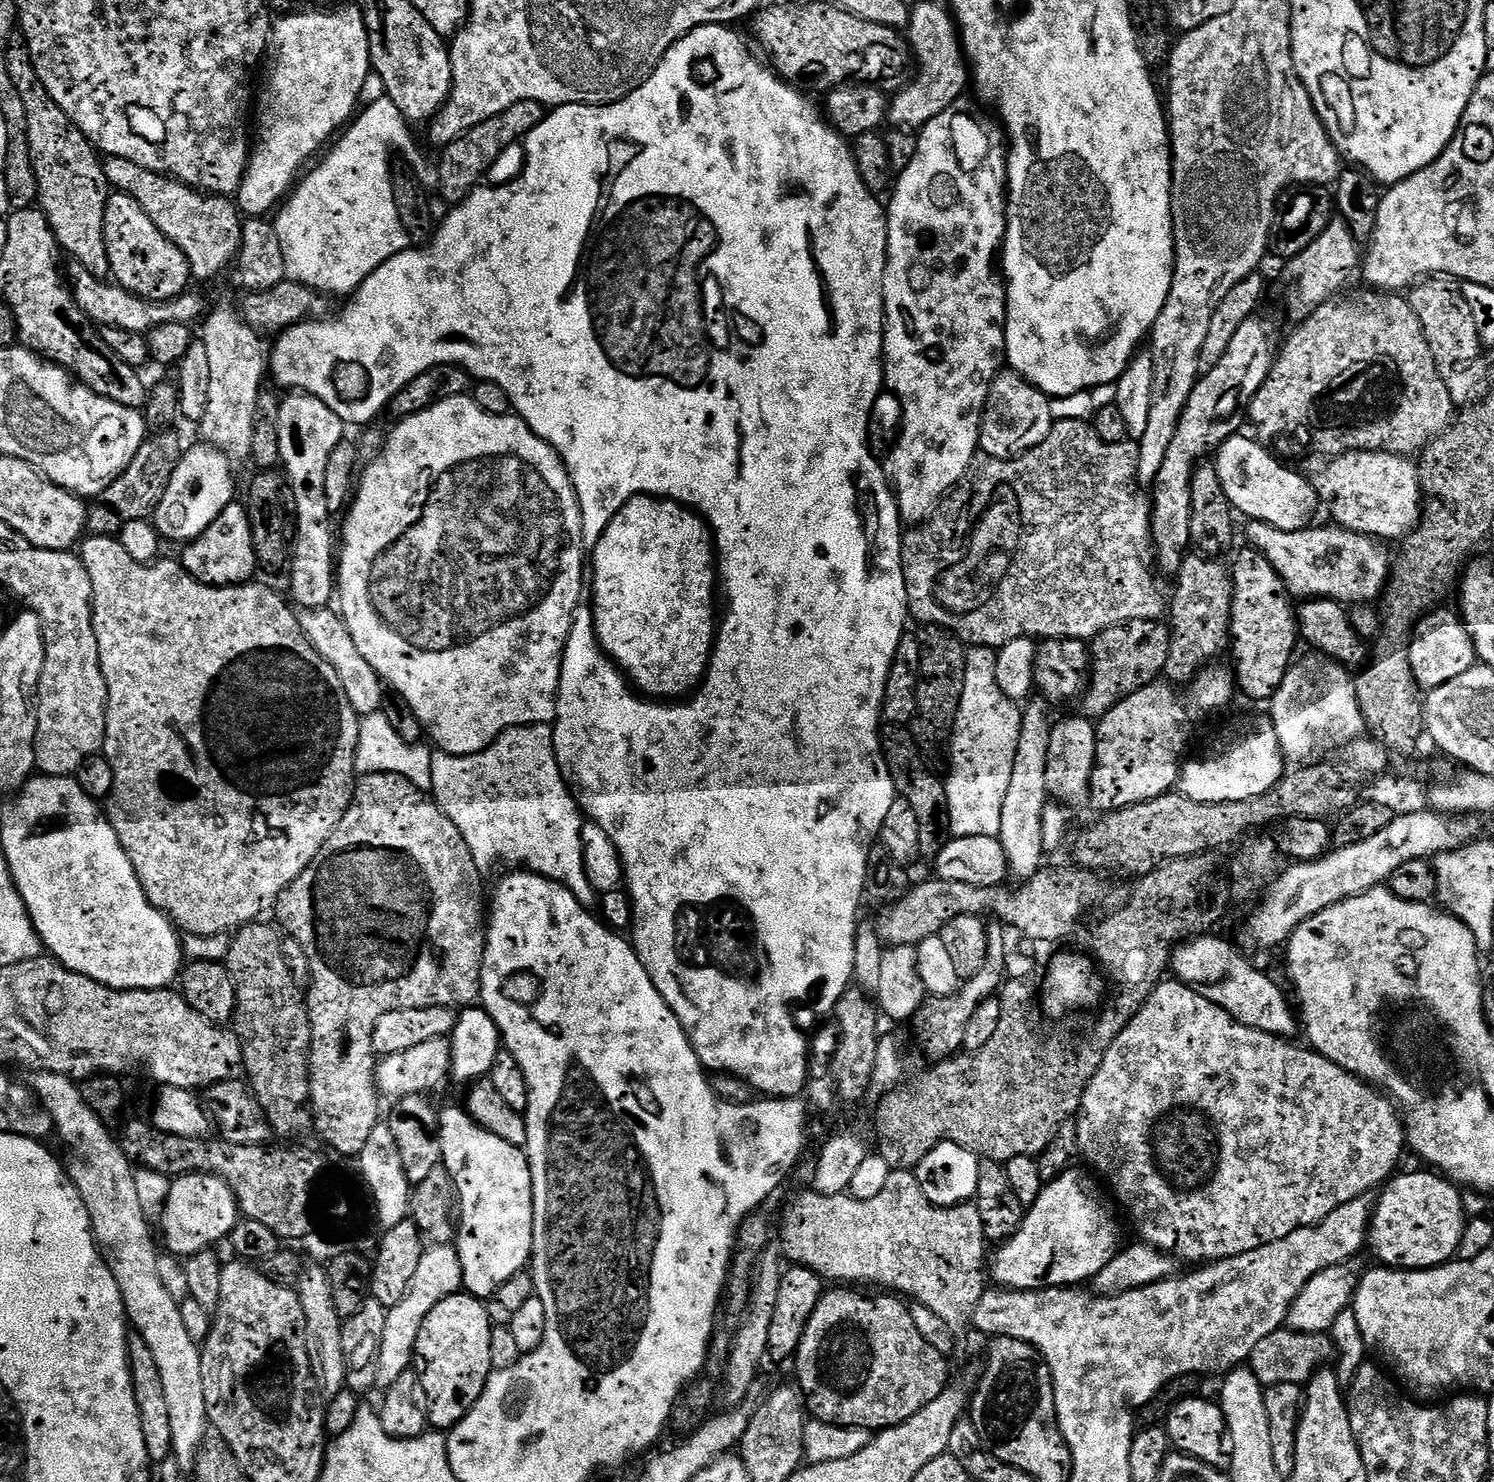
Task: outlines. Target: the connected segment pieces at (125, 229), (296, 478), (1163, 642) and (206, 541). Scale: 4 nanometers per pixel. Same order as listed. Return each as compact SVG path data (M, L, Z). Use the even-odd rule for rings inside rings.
M113 191L108 198L106 218L104 219L104 237L106 250L110 258L111 279L138 294L144 300L163 302L174 300L177 296L185 295L188 280L193 279L192 265L188 263L186 254L182 254L180 247L142 210L142 206L132 196L125 192Z
M296 390L289 393L276 416L276 434L278 436L278 452L289 488L316 488L320 484L320 492L324 490L324 476L331 450L344 439L346 425L343 420L324 402L308 393Z
M1128 620L1125 624L1111 624L1106 630L1099 632L1090 644L1090 683L1082 696L1083 715L1088 718L1103 718L1120 700L1155 681L1165 671L1169 650L1170 628L1160 620Z
M233 502L225 506L220 514L196 540L178 556L179 564L184 567L198 582L210 585L211 588L232 588L236 584L247 584L258 572L252 523L248 509L243 503Z

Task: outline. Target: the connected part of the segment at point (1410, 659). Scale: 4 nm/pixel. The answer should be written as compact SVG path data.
M1432 610L1421 615L1406 644L1407 669L1416 680L1417 688L1421 690L1431 690L1442 686L1446 682L1450 682L1450 678L1458 678L1458 674L1466 674L1466 670L1475 668L1478 664L1476 644L1473 642L1463 619L1457 613L1455 616L1452 612L1436 611Z

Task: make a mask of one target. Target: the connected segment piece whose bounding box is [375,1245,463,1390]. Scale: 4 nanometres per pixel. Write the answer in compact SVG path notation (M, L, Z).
M429 1247L418 1262L418 1269L410 1278L410 1283L403 1294L402 1302L398 1306L388 1309L385 1329L381 1332L380 1349L376 1355L376 1383L377 1389L389 1388L398 1380L403 1372L413 1367L416 1354L416 1339L418 1330L422 1330L422 1322L429 1316L434 1306L448 1296L455 1295L463 1285L461 1278L461 1262L455 1247Z

